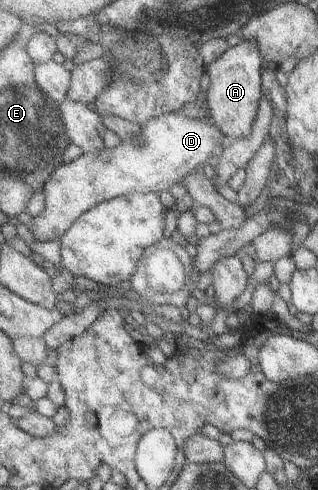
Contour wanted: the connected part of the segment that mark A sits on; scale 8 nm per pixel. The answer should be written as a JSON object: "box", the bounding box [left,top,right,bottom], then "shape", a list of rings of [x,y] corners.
{"box":[207,38,266,141],"shape":[[[245,38],[238,45],[230,47],[226,53],[222,53],[214,63],[207,63],[207,73],[211,78],[207,91],[209,94],[207,109],[214,121],[224,129],[228,141],[252,135],[260,103],[264,99],[262,73],[265,65],[266,60],[258,41]]]}

